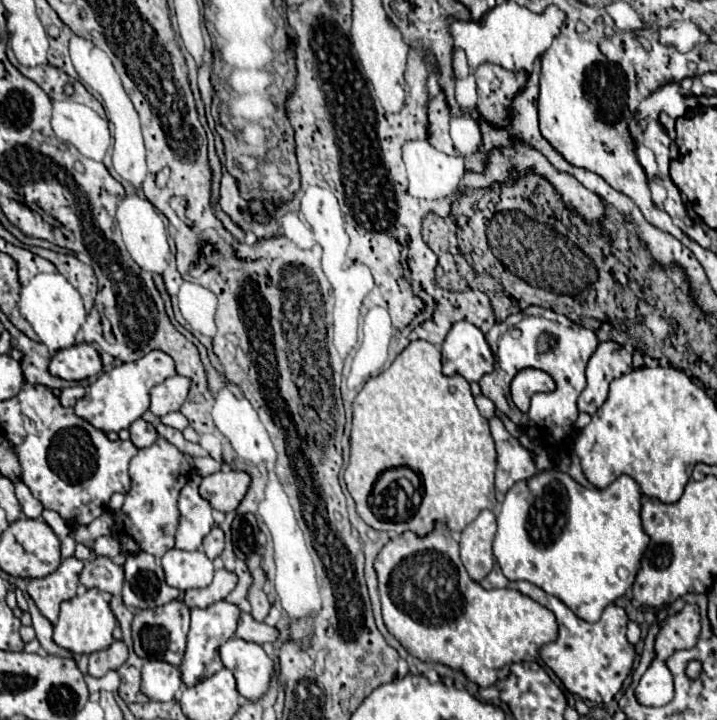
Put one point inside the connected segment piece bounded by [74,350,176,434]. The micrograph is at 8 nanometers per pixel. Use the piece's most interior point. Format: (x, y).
(117, 398)

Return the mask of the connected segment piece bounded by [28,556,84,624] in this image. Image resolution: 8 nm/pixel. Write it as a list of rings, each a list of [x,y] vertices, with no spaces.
[[[74,556],[64,558],[56,572],[34,578],[28,582],[28,594],[36,602],[38,610],[54,624],[60,614],[60,604],[72,600],[76,596],[78,574],[82,572],[82,562]]]

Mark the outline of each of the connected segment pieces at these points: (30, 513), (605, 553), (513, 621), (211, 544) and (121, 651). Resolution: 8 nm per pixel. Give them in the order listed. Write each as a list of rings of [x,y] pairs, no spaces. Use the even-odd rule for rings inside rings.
[[[16,482],[16,498],[18,498],[20,506],[22,506],[22,512],[28,518],[34,518],[36,520],[36,518],[42,516],[42,510],[44,510],[42,502],[38,502],[38,498],[34,498],[30,494],[30,488],[24,482]]]
[[[546,470],[546,472],[538,472],[534,478],[528,478],[528,480],[522,480],[518,484],[514,484],[504,502],[502,502],[502,512],[498,514],[498,530],[496,530],[496,538],[494,538],[494,556],[504,572],[504,576],[508,580],[526,580],[526,582],[532,582],[536,584],[538,588],[542,588],[546,594],[552,594],[556,598],[560,598],[578,618],[586,620],[586,622],[596,622],[602,614],[602,610],[612,604],[616,598],[624,596],[626,590],[632,586],[634,582],[634,576],[636,576],[636,570],[638,570],[638,562],[648,546],[648,534],[642,530],[642,524],[640,524],[640,498],[642,498],[642,492],[640,492],[640,486],[626,474],[622,474],[620,478],[616,478],[606,490],[598,490],[598,488],[584,488],[580,486],[578,482],[574,482],[568,474],[560,472],[560,470]],[[618,568],[626,568],[628,570],[628,578],[622,580],[618,578]]]
[[[440,524],[426,538],[418,538],[410,532],[392,538],[380,550],[374,568],[378,572],[382,616],[390,634],[394,634],[394,638],[416,658],[462,670],[480,688],[488,688],[494,686],[496,680],[504,680],[516,662],[538,660],[540,646],[556,642],[558,638],[558,622],[546,606],[528,596],[520,596],[516,590],[484,590],[480,584],[472,582],[460,562],[458,542]]]
[[[212,526],[210,534],[204,538],[202,550],[204,550],[204,554],[206,554],[210,560],[214,560],[216,556],[220,556],[220,552],[224,550],[224,534],[222,534],[222,530],[220,530],[218,526]]]
[[[122,640],[112,642],[110,650],[100,650],[98,654],[90,654],[88,660],[88,674],[92,678],[102,678],[110,670],[118,670],[128,658],[128,648]]]

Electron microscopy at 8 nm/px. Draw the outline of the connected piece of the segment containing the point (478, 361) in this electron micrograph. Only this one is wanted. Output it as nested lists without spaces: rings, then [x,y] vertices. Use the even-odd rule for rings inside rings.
[[[456,322],[442,344],[444,376],[464,376],[478,382],[494,370],[494,356],[484,334],[470,322]]]

